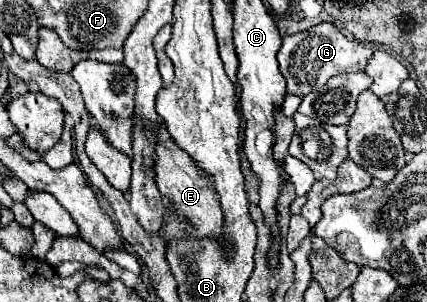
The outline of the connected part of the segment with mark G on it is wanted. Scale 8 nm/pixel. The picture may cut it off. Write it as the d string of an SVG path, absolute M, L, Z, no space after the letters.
M317 24L305 32L297 32L293 36L283 38L283 46L277 52L279 70L287 80L287 92L297 96L307 96L311 90L323 86L331 76L341 72L359 72L365 68L373 50L363 42L349 40L343 36L333 24Z

